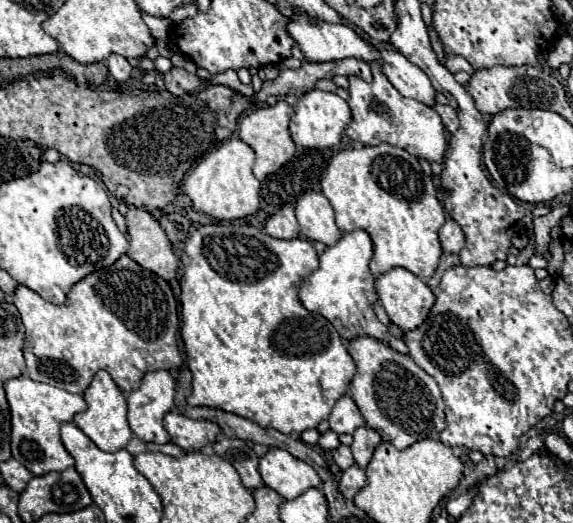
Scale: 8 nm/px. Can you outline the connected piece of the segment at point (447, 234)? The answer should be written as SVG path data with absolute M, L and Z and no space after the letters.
M452 218L446 220L446 224L440 228L438 234L444 254L458 254L464 248L464 232Z

